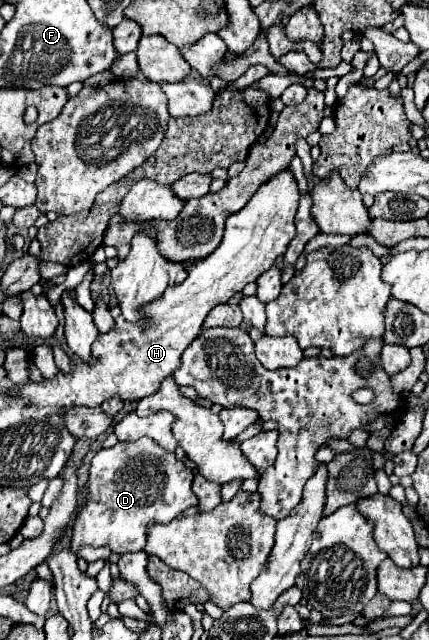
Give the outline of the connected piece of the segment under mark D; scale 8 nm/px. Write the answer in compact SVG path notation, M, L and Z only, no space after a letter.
M141 438L131 444L115 444L113 448L99 450L89 468L89 488L87 498L73 522L73 540L71 550L77 552L83 544L91 546L107 546L113 554L125 554L125 552L139 552L145 544L145 532L147 526L157 522L171 522L181 512L185 512L191 506L197 506L197 496L191 490L193 472L187 468L173 452L165 452L165 456L159 456L155 450L155 442L151 438Z

